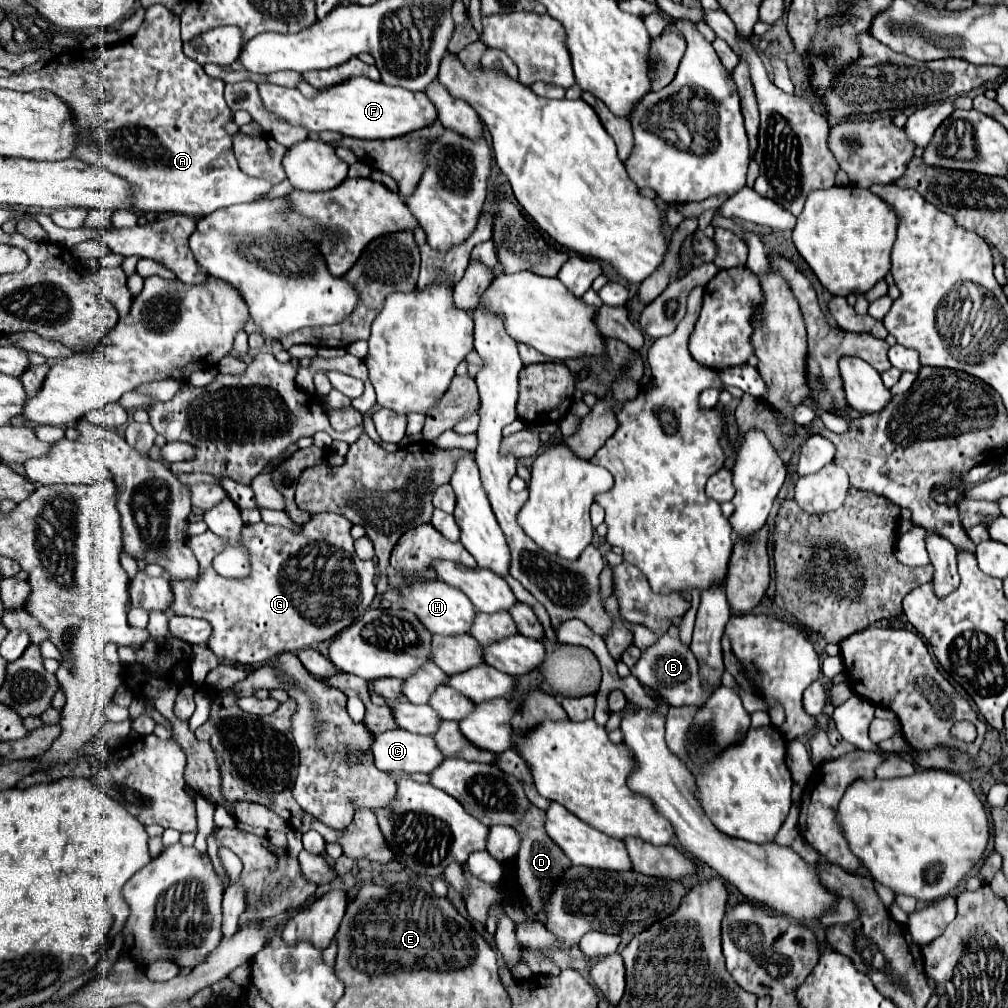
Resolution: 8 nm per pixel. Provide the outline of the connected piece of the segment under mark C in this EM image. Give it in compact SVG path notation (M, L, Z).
M403 729L373 735L369 751L375 767L387 773L431 773L445 759L431 737Z

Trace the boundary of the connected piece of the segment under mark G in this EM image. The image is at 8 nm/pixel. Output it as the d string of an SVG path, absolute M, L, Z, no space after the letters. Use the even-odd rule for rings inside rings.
M315 513L307 523L301 525L299 531L279 525L265 525L263 521L245 525L241 531L241 543L249 551L251 575L243 579L221 577L211 565L213 557L227 547L227 539L219 539L219 535L213 531L191 537L187 545L199 561L199 577L193 581L189 591L183 587L183 599L173 597L167 611L173 615L207 619L215 629L215 633L209 637L209 649L221 657L233 657L237 663L263 663L279 653L295 653L311 647L317 641L327 641L363 615L375 597L375 563L363 561L355 555L353 537L349 535L351 527L353 525L343 519L343 515L335 513Z

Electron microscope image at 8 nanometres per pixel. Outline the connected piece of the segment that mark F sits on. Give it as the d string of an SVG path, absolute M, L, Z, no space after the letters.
M351 77L339 85L319 89L313 99L303 97L299 89L271 83L261 83L259 95L263 107L269 113L277 115L293 127L303 127L309 131L309 135L317 135L321 131L337 131L345 137L355 139L393 139L417 131L437 119L437 111L425 93L413 93L403 87L389 87L365 77Z

